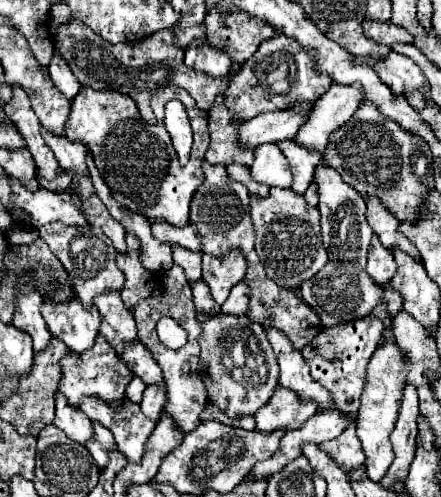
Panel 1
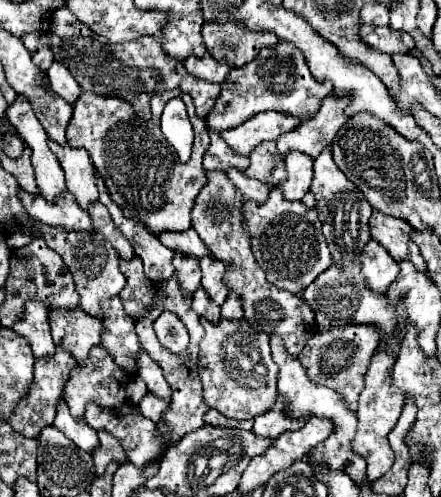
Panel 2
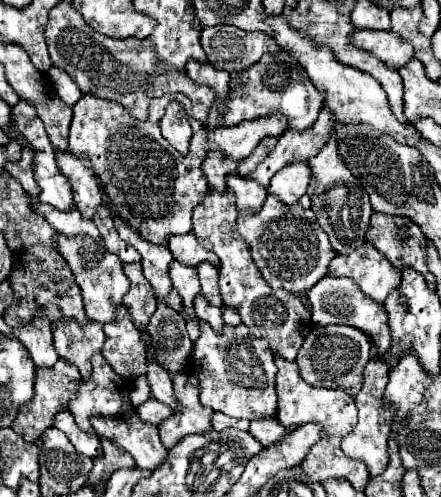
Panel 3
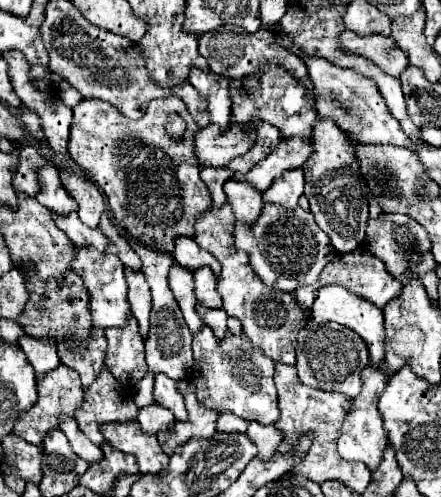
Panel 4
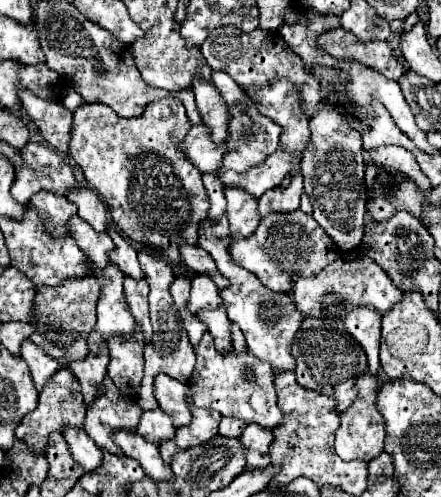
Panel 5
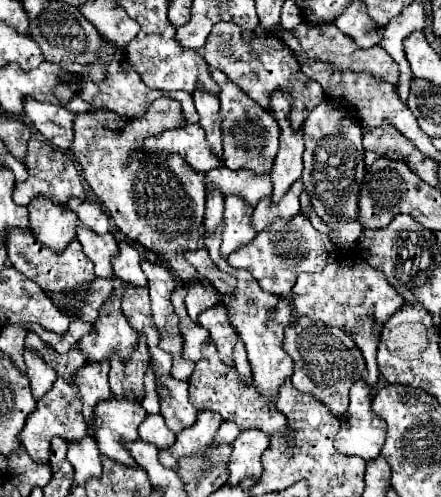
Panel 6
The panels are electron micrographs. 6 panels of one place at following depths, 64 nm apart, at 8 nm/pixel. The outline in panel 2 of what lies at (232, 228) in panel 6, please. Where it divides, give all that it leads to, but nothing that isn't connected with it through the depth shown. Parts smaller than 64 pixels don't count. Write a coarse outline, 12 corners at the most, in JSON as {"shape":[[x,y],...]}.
{"shape":[[238,168],[228,178],[244,194],[244,200],[266,202],[268,184],[246,178]]}

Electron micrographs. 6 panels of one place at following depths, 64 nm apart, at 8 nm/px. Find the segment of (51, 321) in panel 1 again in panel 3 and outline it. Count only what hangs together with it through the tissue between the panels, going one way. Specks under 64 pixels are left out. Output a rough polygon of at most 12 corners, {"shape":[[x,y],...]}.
{"shape":[[52,324],[58,354],[88,378],[104,344],[102,324]]}

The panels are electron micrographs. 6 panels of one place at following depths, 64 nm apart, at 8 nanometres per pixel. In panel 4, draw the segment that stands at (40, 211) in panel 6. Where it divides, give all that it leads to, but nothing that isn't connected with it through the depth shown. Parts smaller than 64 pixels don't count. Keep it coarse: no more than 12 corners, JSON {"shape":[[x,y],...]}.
{"shape":[[52,160],[40,172],[36,200],[56,214],[76,212]]}

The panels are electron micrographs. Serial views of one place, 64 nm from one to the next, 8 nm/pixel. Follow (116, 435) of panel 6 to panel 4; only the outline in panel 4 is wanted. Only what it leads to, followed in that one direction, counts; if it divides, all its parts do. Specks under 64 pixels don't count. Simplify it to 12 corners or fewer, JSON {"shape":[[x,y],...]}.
{"shape":[[104,368],[76,414],[98,446],[100,424],[136,420],[136,404]]}

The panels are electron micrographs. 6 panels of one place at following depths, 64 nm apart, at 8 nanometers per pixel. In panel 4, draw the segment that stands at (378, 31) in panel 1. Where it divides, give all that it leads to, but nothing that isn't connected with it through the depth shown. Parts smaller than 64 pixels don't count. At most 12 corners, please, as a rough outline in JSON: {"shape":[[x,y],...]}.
{"shape":[[342,32],[342,50],[400,76],[408,54],[390,36]]}

